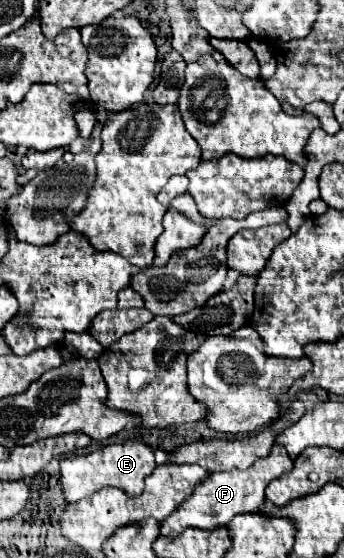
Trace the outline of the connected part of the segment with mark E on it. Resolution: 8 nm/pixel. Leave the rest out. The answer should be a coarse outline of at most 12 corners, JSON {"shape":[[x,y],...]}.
{"shape":[[124,441],[60,461],[68,503],[102,487],[144,491],[154,453]]}

